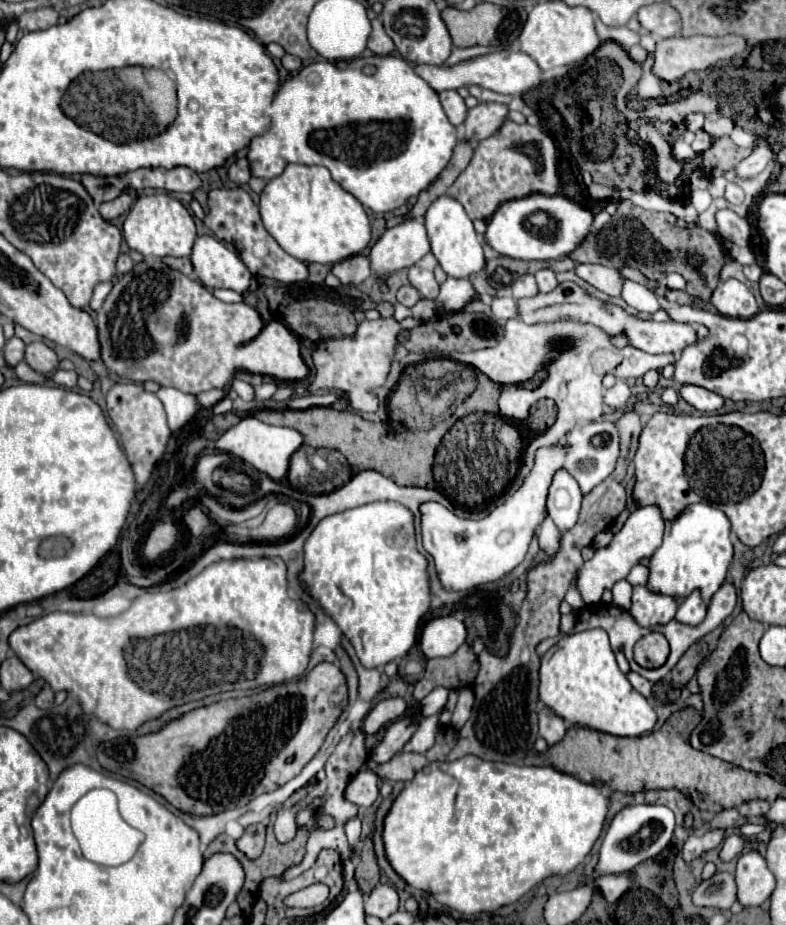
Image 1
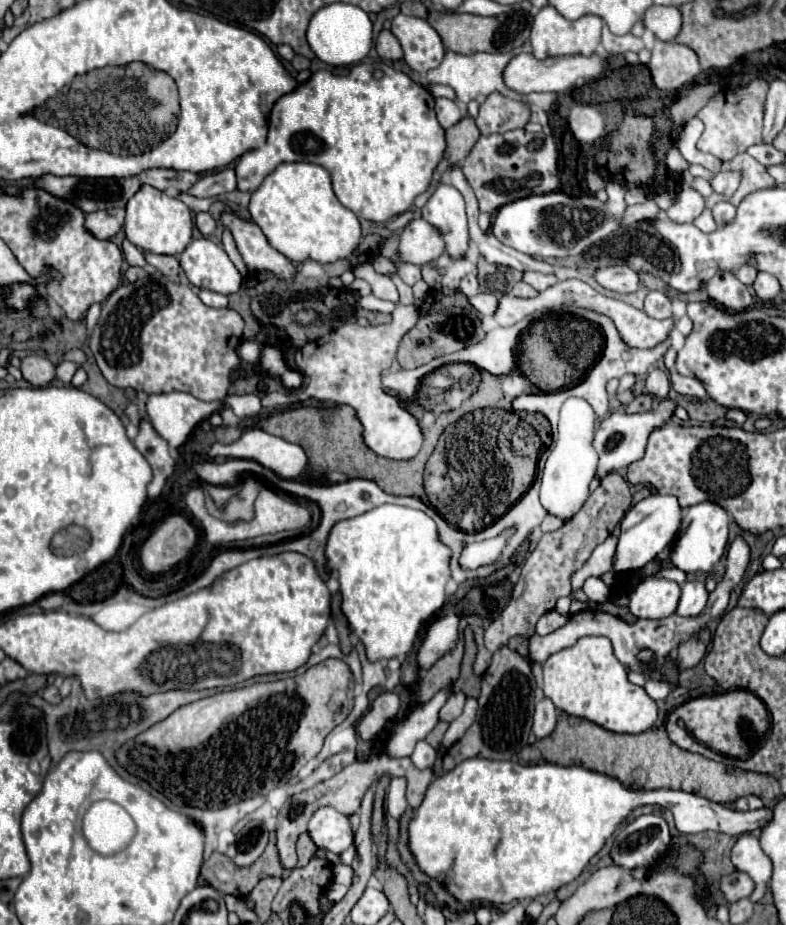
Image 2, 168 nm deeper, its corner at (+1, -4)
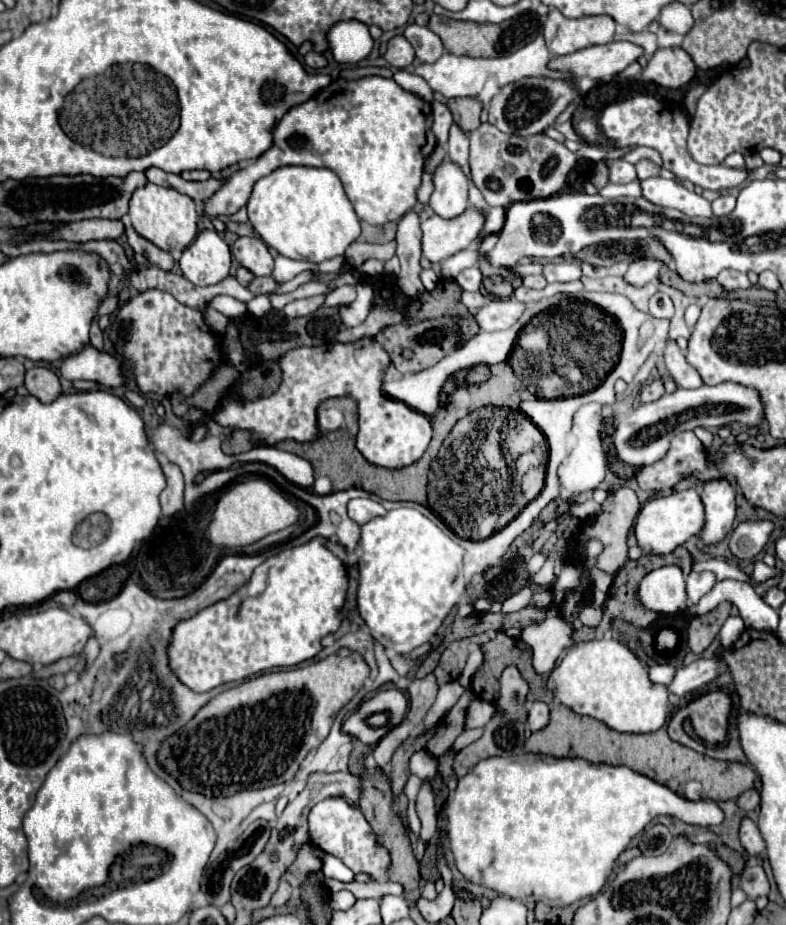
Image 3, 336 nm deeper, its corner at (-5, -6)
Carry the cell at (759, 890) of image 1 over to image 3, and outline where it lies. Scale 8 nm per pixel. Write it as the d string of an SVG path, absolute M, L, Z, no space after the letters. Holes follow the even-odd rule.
M745 818L741 822L741 830L739 830L739 836L741 836L741 846L743 850L753 856L753 858L761 858L765 854L765 840L757 828L757 824L749 818Z

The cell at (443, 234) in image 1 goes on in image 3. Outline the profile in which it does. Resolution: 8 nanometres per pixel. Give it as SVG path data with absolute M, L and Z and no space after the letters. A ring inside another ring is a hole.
M443 162L433 174L435 190L431 194L429 206L441 218L457 218L465 208L469 208L467 200L467 178L457 164Z

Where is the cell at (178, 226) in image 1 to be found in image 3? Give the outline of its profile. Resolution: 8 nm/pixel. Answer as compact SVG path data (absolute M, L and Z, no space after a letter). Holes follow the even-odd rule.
M147 184L143 188L137 188L129 202L129 218L139 236L147 238L149 242L167 252L171 250L183 252L197 236L195 202L173 188L163 188L157 184Z

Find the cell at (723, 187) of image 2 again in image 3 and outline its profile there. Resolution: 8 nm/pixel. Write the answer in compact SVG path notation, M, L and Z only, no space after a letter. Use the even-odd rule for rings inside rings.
M635 94L629 98L623 98L619 102L609 104L601 118L599 118L601 130L605 138L609 138L615 146L649 146L659 150L663 158L663 166L671 172L675 172L679 178L689 180L691 184L697 184L705 190L731 190L741 186L751 170L745 168L727 168L727 166L703 166L697 164L685 146L687 134L689 134L689 116L679 106L665 106L659 100L655 100L649 94Z

